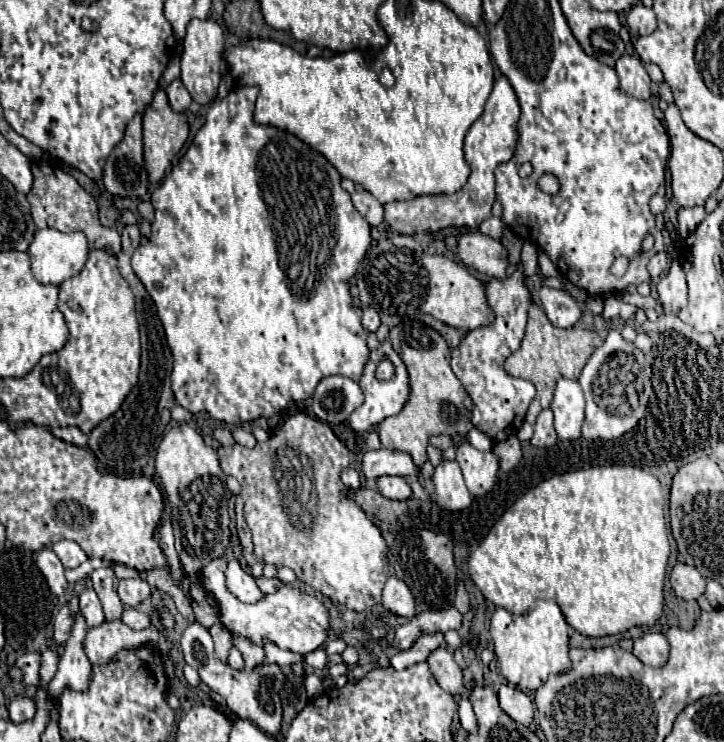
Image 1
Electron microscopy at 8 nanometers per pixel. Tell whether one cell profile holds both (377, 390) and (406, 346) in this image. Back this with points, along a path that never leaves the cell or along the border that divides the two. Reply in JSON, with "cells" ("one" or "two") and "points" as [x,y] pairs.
{"cells":"two","points":[[411,390],[406,364],[404,363],[404,361],[402,361],[401,355],[398,355],[398,352],[393,348],[392,342],[389,340]]}

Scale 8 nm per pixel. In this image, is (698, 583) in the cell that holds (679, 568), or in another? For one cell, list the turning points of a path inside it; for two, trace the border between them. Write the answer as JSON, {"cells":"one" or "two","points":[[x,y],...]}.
{"cells":"one","points":[[689,575]]}

